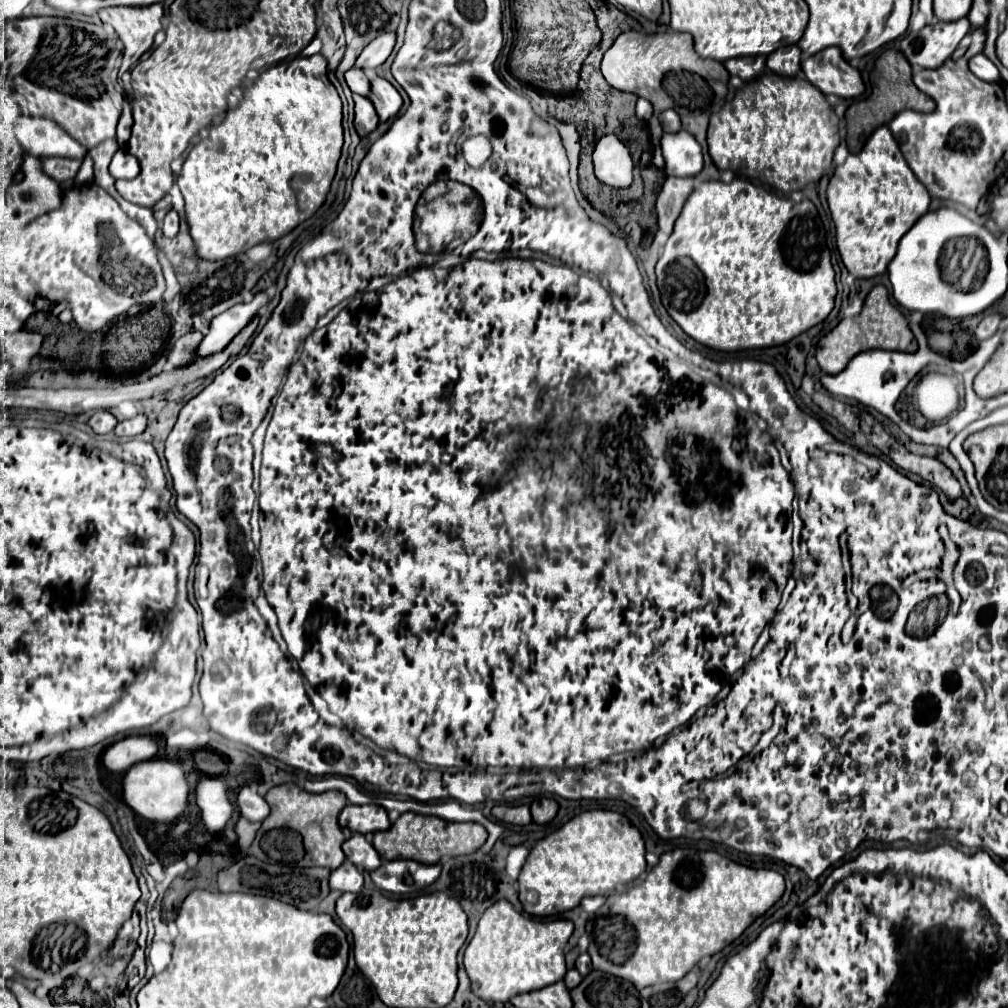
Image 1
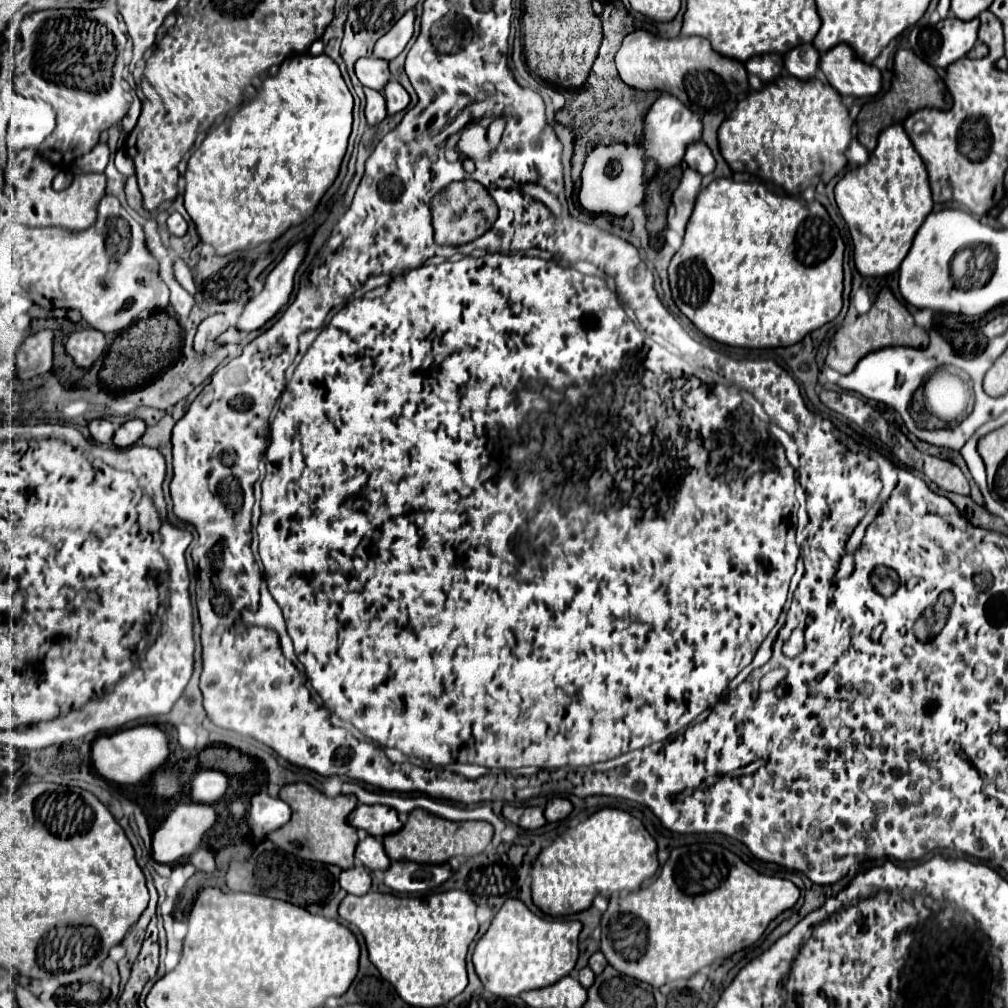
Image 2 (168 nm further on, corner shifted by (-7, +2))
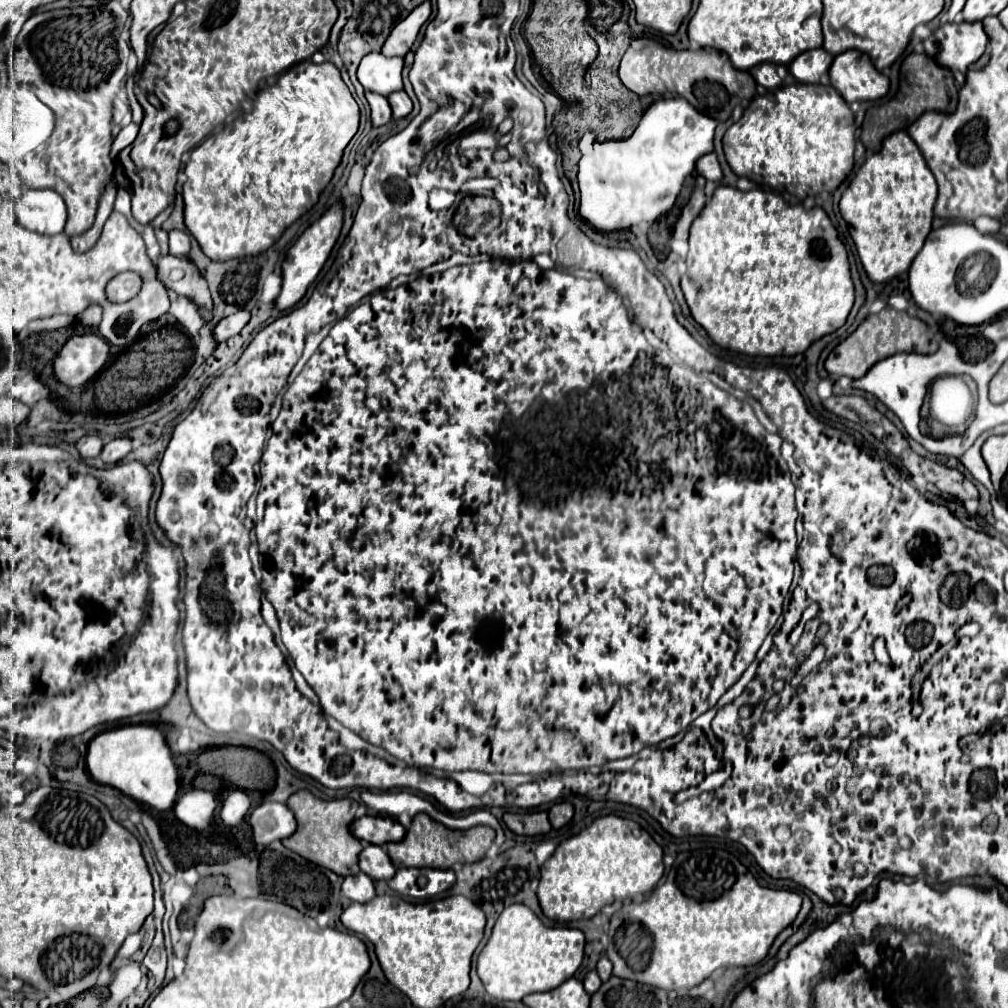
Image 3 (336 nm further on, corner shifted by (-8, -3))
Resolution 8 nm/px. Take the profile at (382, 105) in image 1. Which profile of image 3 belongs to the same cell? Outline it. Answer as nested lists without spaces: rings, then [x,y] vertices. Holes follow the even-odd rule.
[[[404,90],[392,92],[392,94],[388,96],[388,102],[390,102],[390,108],[392,108],[392,118],[394,118],[394,120],[408,116],[410,110],[412,110],[412,100],[408,98],[408,94],[406,94]]]

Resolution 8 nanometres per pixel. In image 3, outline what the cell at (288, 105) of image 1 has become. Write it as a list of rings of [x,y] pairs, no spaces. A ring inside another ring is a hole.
[[[310,60],[300,62],[300,64],[292,66],[284,76],[280,76],[274,86],[266,86],[258,94],[258,98],[254,100],[252,110],[232,122],[230,132],[226,132],[226,128],[224,128],[220,134],[214,134],[210,138],[206,138],[198,148],[194,148],[190,152],[190,160],[184,166],[184,174],[188,176],[188,180],[184,182],[186,194],[182,190],[182,198],[184,198],[184,224],[190,230],[190,234],[198,240],[202,252],[208,258],[212,258],[214,262],[224,262],[228,258],[240,258],[240,256],[248,256],[248,254],[262,254],[262,252],[266,252],[284,234],[284,230],[294,220],[298,220],[306,210],[310,210],[318,202],[320,192],[330,182],[330,178],[334,174],[334,168],[340,164],[342,152],[348,146],[348,142],[352,140],[352,136],[356,134],[356,130],[358,130],[358,104],[352,98],[352,94],[346,88],[346,84],[342,82],[340,72],[338,72],[338,68],[332,62],[322,62],[322,64],[314,64]]]

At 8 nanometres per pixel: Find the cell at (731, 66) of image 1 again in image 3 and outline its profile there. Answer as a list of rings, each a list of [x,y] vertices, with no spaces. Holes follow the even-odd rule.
[[[760,64],[760,66],[754,66],[752,70],[752,76],[756,78],[756,82],[760,84],[760,86],[764,86],[764,88],[768,88],[768,90],[772,90],[772,88],[778,88],[780,84],[782,84],[782,78],[778,76],[778,72],[776,72],[776,64]]]

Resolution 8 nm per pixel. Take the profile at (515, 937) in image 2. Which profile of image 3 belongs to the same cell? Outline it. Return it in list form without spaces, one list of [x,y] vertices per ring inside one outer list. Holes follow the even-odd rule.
[[[508,906],[496,920],[488,944],[478,956],[478,976],[488,994],[498,1000],[522,1000],[534,992],[548,992],[574,976],[584,958],[584,934],[576,928],[548,928],[528,906]]]

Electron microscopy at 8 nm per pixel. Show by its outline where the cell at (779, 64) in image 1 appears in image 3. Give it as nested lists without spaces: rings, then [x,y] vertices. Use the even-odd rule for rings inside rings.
[[[814,48],[804,54],[800,54],[792,64],[790,64],[790,74],[804,84],[818,84],[820,76],[828,72],[834,56],[828,54],[824,48]]]

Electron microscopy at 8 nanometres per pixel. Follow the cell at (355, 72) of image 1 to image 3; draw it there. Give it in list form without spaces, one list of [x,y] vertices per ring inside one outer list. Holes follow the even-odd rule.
[[[382,52],[366,54],[358,66],[358,82],[364,90],[388,96],[402,90],[404,58],[388,58]]]

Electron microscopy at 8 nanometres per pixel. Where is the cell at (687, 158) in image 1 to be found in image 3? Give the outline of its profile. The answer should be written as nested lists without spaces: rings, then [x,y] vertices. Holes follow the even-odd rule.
[[[714,152],[702,156],[698,162],[696,162],[696,170],[698,174],[702,174],[706,180],[714,180],[714,182],[720,182],[722,180],[722,168],[720,168],[720,162],[716,158]]]

